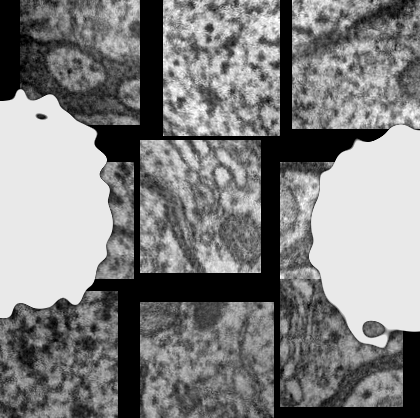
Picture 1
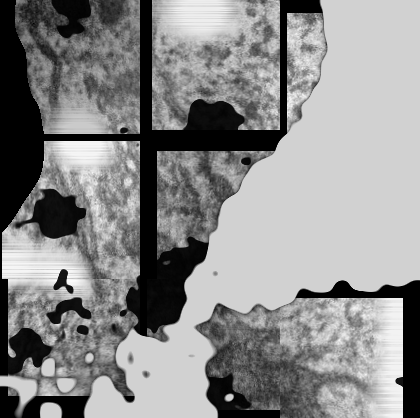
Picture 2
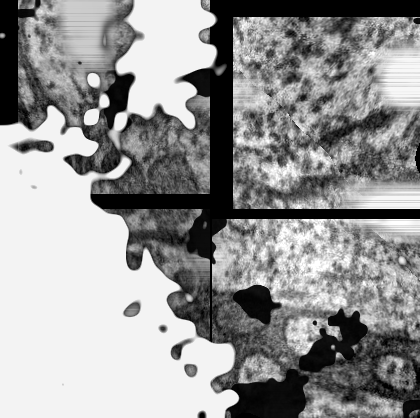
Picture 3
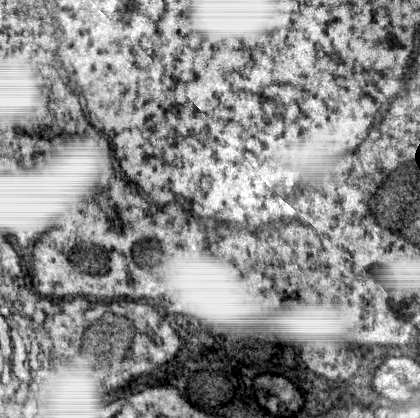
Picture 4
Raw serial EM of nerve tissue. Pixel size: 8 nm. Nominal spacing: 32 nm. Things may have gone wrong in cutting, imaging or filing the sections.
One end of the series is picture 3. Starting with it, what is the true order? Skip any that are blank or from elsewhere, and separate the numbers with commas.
3, 1, 2, 4

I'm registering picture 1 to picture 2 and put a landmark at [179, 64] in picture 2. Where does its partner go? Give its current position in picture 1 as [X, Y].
[266, 363]

